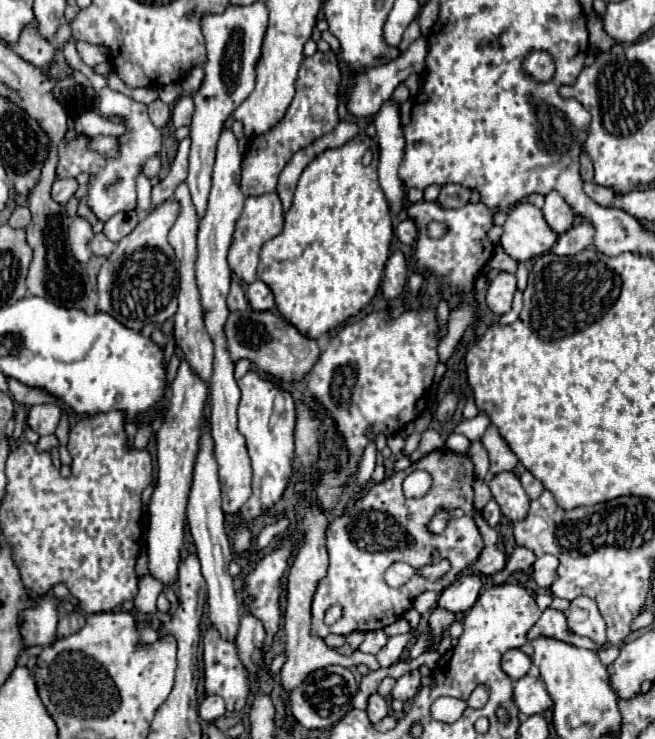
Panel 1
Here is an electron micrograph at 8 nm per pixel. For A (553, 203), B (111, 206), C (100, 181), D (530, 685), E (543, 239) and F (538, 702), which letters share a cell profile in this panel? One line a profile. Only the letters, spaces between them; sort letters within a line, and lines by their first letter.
A
B C
D F
E

